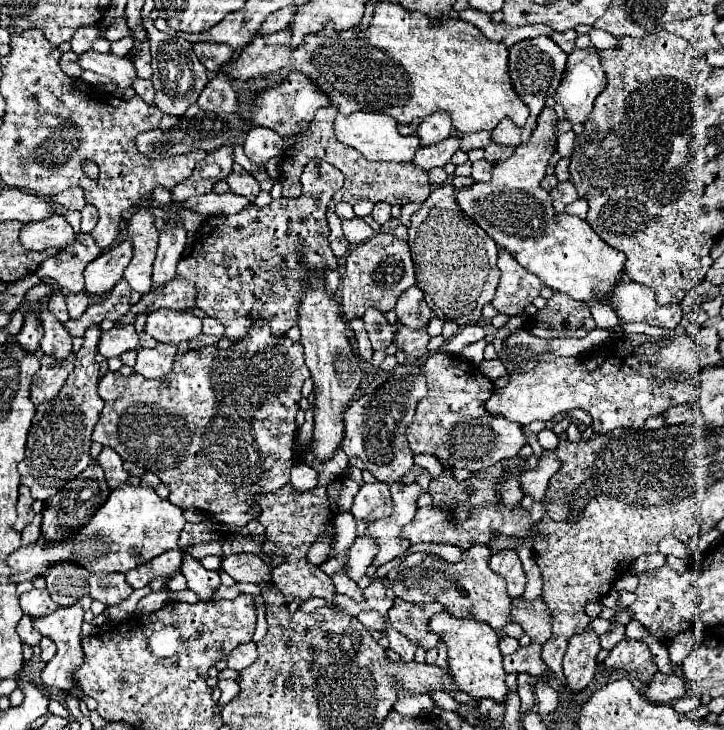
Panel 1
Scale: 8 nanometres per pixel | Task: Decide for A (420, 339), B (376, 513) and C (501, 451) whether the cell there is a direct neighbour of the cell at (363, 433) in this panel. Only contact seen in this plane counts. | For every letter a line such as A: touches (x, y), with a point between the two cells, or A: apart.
A: touches (413, 362)
B: touches (383, 482)
C: touches (411, 420)

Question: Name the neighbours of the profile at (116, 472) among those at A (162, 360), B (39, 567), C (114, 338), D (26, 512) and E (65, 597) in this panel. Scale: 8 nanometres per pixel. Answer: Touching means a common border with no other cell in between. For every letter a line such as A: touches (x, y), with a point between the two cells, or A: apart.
A: apart
B: touches (118, 485)
C: apart
D: apart
E: apart

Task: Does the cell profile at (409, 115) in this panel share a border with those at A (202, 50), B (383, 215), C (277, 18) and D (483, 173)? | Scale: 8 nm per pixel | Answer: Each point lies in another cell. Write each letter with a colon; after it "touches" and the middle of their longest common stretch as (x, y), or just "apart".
A: touches (226, 61)
B: apart
C: touches (272, 33)
D: apart

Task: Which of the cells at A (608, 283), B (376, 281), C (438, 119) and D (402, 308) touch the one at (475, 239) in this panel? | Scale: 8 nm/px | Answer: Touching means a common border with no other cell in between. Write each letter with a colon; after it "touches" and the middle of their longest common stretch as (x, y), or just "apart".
A: touches (474, 221)
B: touches (412, 260)
C: apart
D: touches (425, 299)

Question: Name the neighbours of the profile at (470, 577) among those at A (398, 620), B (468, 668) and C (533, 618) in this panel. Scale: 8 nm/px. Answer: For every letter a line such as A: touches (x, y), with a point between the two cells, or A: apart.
A: touches (421, 603)
B: touches (473, 619)
C: touches (509, 610)

